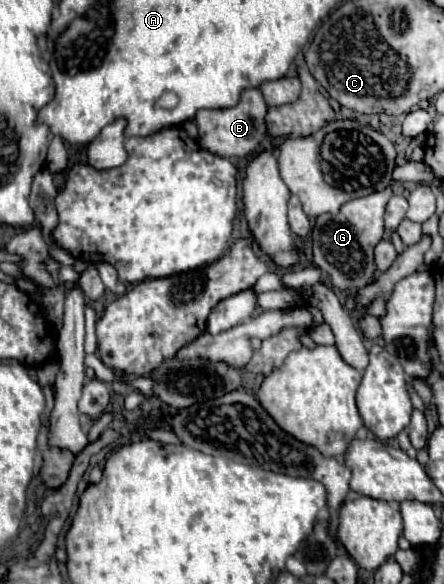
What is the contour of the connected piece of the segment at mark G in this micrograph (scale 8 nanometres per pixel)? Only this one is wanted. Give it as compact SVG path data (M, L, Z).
M388 186L382 192L374 192L370 196L346 202L338 214L318 216L316 226L312 230L314 264L320 270L328 272L332 286L336 290L352 294L376 280L374 246L382 240L384 234L384 210L390 196L392 196L392 188Z

